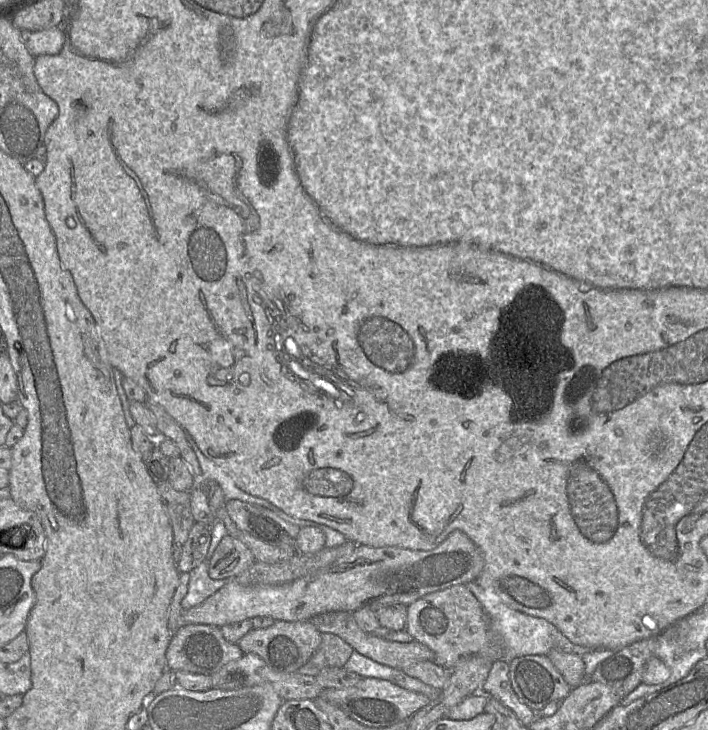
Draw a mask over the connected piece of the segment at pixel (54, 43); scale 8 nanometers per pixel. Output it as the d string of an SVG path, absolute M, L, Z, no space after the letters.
M63 24L40 31L21 30L20 39L33 57L40 55L57 55L65 43Z

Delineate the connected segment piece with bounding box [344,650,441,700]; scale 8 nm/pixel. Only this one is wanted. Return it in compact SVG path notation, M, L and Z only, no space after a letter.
M356 650L353 651L344 668L357 673L362 678L372 677L390 681L404 689L424 694L431 700L437 699L441 693L441 691L423 683L418 678L409 676L401 669L378 663Z

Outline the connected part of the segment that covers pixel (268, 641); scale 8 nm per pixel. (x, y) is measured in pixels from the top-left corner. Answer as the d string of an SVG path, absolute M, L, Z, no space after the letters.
M276 620L271 626L251 629L236 644L243 653L254 653L270 667L281 672L296 672L315 653L322 641L322 633L308 620Z

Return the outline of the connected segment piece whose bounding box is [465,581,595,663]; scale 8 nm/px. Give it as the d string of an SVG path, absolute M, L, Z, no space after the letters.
M476 581L467 582L465 586L478 599L480 605L488 615L491 632L503 643L503 660L508 663L521 656L547 655L552 649L580 655L595 650L572 643L558 628L544 618L528 615L509 607L503 603L497 594L484 589Z

